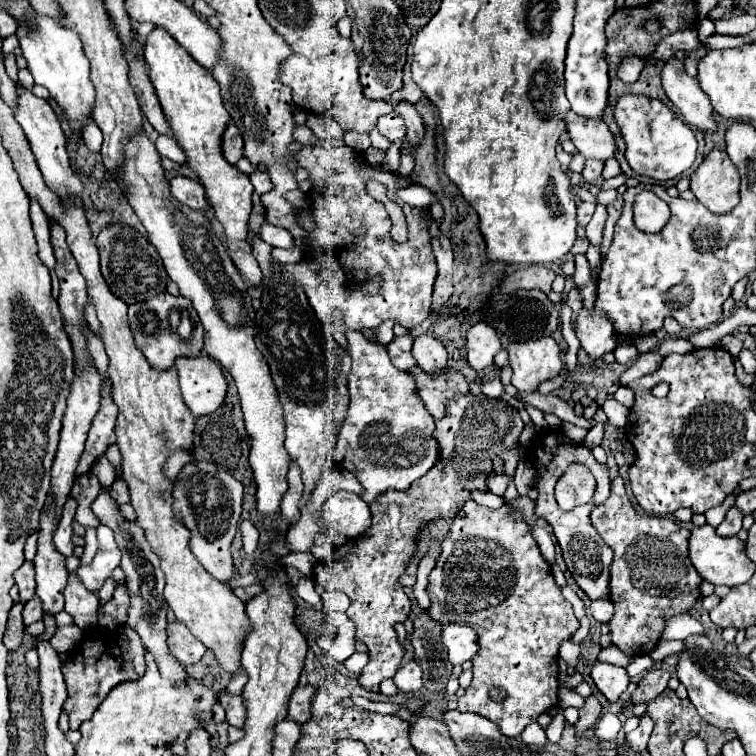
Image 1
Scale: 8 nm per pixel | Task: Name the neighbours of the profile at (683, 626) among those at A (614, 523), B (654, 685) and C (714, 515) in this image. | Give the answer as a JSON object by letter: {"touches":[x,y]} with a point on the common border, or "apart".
{"A":{"touches":[668,619]},"B":"apart","C":"apart"}

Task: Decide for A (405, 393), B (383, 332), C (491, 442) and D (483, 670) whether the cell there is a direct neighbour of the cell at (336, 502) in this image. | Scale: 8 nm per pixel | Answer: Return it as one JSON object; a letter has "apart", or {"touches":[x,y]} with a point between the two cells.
{"A":{"touches":[364,500]},"B":"apart","C":{"touches":[367,525]},"D":"apart"}

